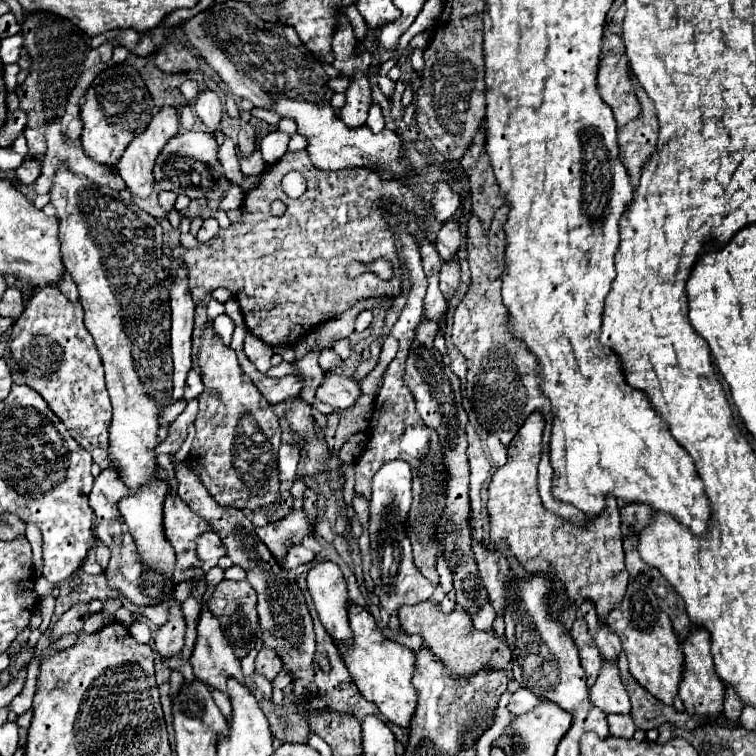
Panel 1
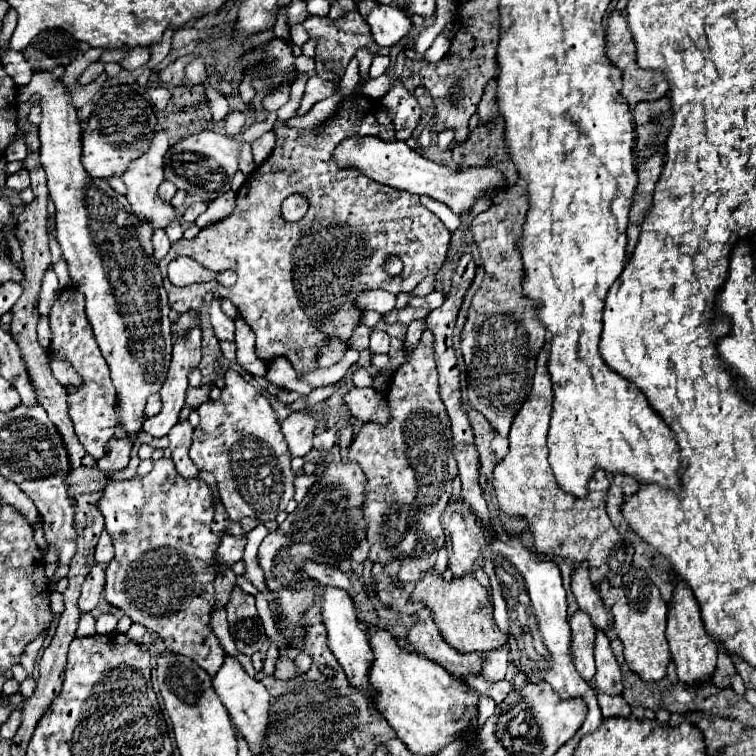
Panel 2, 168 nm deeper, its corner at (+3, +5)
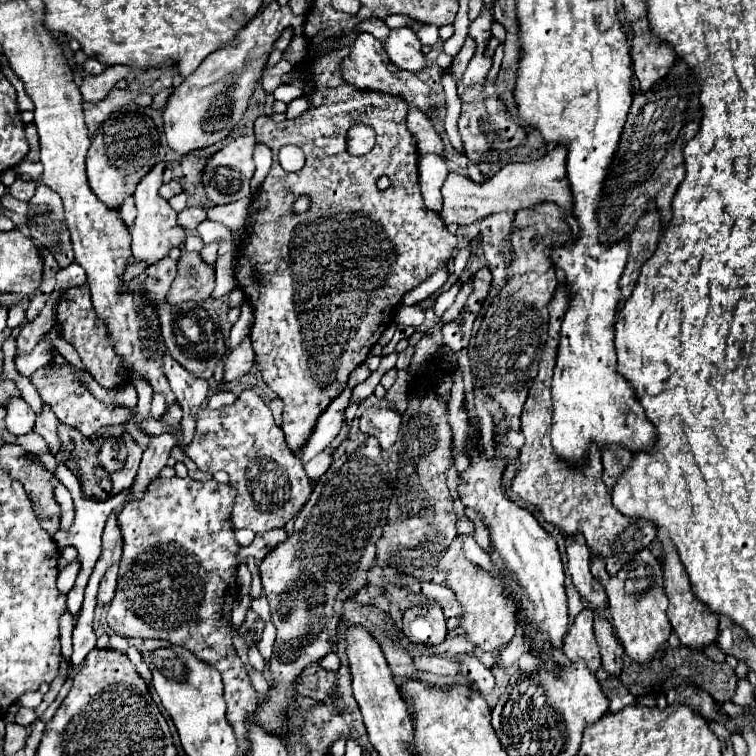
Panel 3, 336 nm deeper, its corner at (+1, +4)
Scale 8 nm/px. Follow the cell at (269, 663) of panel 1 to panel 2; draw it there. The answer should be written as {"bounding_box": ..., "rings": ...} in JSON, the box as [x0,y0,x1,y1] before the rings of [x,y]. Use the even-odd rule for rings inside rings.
{"bounding_box":[273,658,297,680],"rings":[[[277,658],[277,664],[275,664],[275,672],[273,672],[275,678],[281,678],[281,680],[289,680],[293,676],[297,676],[297,670],[295,670],[295,664],[289,660],[289,658]]]}

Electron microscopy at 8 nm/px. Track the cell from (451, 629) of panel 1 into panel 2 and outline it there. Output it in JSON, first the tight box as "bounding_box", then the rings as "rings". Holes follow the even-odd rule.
{"bounding_box":[411,574,507,654],"rings":[[[425,574],[411,592],[411,602],[421,602],[429,608],[443,640],[447,640],[447,644],[461,654],[499,650],[507,644],[507,634],[503,634],[493,620],[493,606],[489,594],[473,576],[445,582],[437,574]]]}

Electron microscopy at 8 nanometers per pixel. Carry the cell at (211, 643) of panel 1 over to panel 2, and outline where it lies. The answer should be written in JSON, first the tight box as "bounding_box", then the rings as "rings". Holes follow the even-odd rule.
{"bounding_box":[211,654,269,752],"rings":[[[225,654],[225,660],[223,660],[223,666],[217,670],[215,676],[211,676],[211,682],[213,682],[213,688],[219,696],[219,700],[223,702],[223,706],[227,708],[233,724],[239,728],[239,732],[245,736],[245,740],[249,742],[249,748],[251,752],[261,752],[261,750],[267,750],[267,742],[265,742],[265,728],[269,724],[269,692],[265,690],[265,686],[251,678],[241,662],[231,656],[231,654]]]}

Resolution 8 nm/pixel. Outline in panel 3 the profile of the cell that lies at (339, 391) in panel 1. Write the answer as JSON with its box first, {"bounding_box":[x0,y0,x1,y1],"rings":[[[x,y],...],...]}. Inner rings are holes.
{"bounding_box":[359,407,401,449],"rings":[[[369,407],[359,419],[359,429],[365,435],[373,435],[379,439],[381,449],[389,449],[395,445],[401,427],[401,415],[391,409]]]}

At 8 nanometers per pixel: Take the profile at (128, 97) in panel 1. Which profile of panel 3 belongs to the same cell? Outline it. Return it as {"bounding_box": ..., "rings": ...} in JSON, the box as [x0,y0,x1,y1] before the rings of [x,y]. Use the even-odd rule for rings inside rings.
{"bounding_box":[87,111,159,209],"rings":[[[139,111],[123,113],[117,119],[105,121],[97,135],[91,139],[91,149],[87,153],[87,179],[91,191],[109,207],[119,209],[123,201],[133,195],[141,177],[145,177],[159,157],[159,133],[151,117],[143,117]]]}

